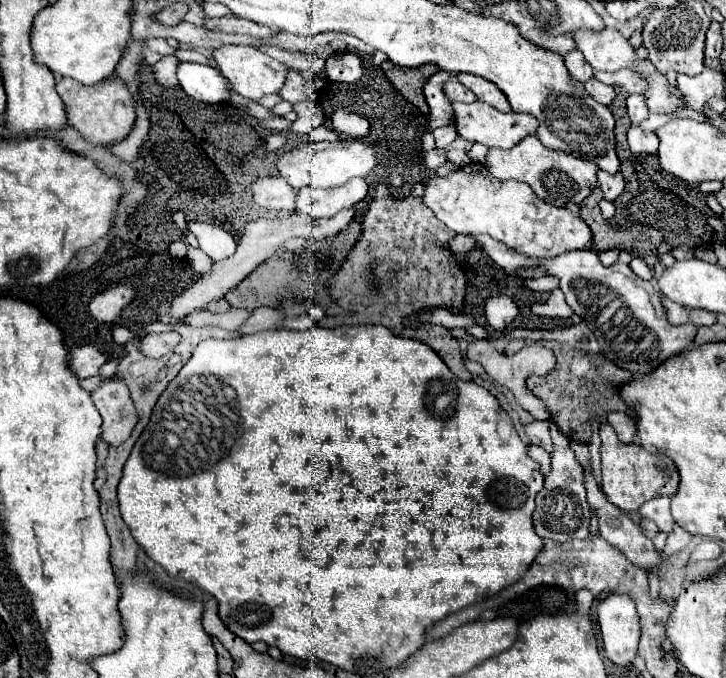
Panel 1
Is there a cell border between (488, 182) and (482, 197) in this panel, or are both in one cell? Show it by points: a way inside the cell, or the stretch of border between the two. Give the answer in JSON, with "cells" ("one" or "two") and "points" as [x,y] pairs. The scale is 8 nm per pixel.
{"cells":"one","points":[[482,189]]}

